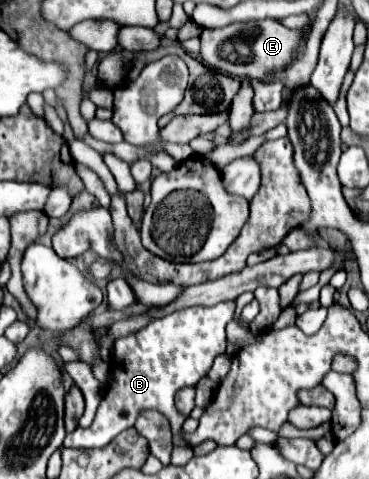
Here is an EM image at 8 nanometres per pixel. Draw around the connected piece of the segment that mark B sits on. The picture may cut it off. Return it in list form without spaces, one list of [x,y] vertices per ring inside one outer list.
[[[220,302],[220,304],[210,306],[210,308],[192,306],[192,308],[184,308],[180,312],[174,312],[170,316],[164,316],[160,320],[154,320],[148,326],[144,326],[142,330],[138,330],[138,332],[134,332],[126,338],[118,338],[116,344],[114,344],[114,368],[122,370],[122,372],[114,372],[114,382],[104,392],[104,398],[102,398],[102,402],[96,410],[94,422],[86,430],[80,430],[80,426],[78,426],[74,432],[66,434],[64,446],[66,448],[86,448],[86,450],[102,448],[116,434],[134,426],[134,420],[136,420],[140,408],[152,408],[152,410],[162,412],[168,418],[168,422],[172,426],[172,432],[178,434],[186,416],[176,410],[174,396],[180,388],[194,386],[200,378],[204,378],[208,374],[214,358],[226,352],[226,332],[224,330],[226,330],[226,324],[234,318],[234,310],[236,310],[234,302]]]

